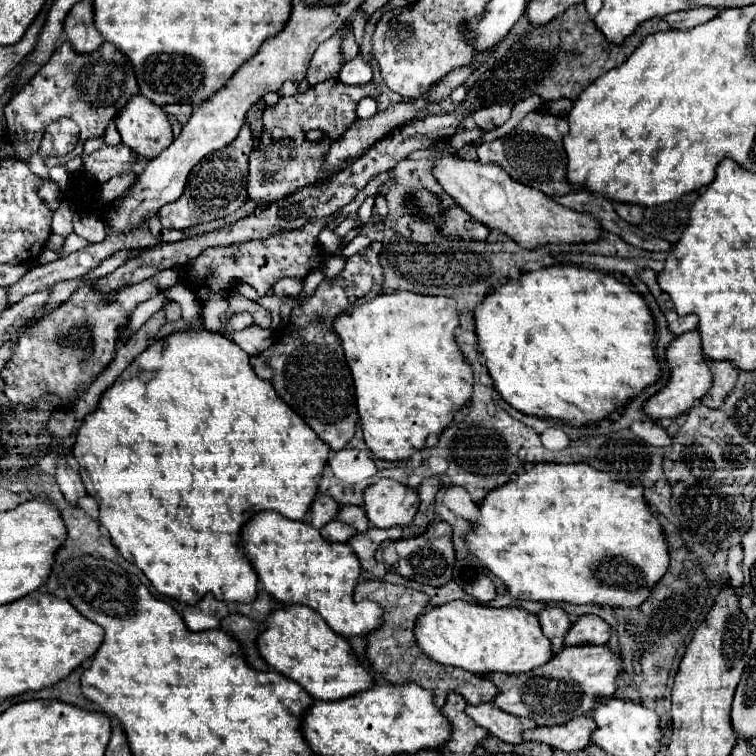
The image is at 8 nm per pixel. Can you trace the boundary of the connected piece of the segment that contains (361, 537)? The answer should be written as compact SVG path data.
M394 526L394 528L388 528L388 530L382 530L382 528L370 528L366 530L364 534L356 534L348 540L348 544L354 548L354 552L358 554L360 558L360 564L364 570L372 572L374 576L382 578L388 568L384 562L378 562L376 560L376 550L380 548L380 544L384 542L390 542L390 540L400 540L402 538L402 528L400 526Z

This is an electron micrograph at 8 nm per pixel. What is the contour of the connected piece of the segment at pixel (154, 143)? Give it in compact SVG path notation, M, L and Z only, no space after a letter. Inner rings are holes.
M138 94L116 118L122 144L132 152L154 160L174 140L166 112Z

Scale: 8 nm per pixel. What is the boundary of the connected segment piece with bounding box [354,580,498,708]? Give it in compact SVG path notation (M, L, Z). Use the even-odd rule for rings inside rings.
M366 580L360 582L354 590L354 600L374 600L384 608L384 624L382 628L374 630L368 636L368 660L372 662L376 672L382 672L382 676L392 682L392 684L406 684L414 682L420 684L422 688L434 692L436 706L442 708L446 702L448 692L460 692L470 704L480 704L480 702L490 702L498 696L498 688L490 678L474 676L466 670L444 666L438 662L432 662L416 644L414 638L414 626L416 618L424 614L426 606L430 604L430 596L424 592L418 592L410 586L398 586L398 584L388 584L382 580Z

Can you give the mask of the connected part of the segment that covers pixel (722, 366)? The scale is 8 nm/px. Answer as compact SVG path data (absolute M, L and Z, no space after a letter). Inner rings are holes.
M706 360L706 364L712 370L714 384L712 384L712 390L708 392L708 396L702 398L702 404L708 406L708 408L720 408L736 386L738 370L730 362L710 362L710 360Z

